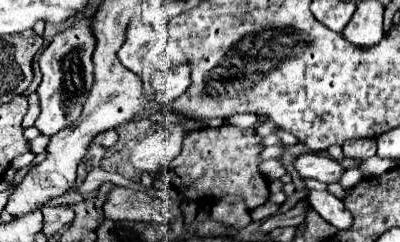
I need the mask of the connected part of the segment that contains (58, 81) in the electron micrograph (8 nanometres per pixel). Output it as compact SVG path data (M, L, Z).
M81 20L73 28L67 28L65 32L57 34L55 40L47 46L47 50L39 58L41 72L43 72L43 82L37 88L41 112L33 126L43 136L53 136L63 128L73 126L77 122L77 118L81 116L83 104L85 104L87 94L93 84L91 54L95 50L95 36L91 32L89 24L91 24L89 20Z

